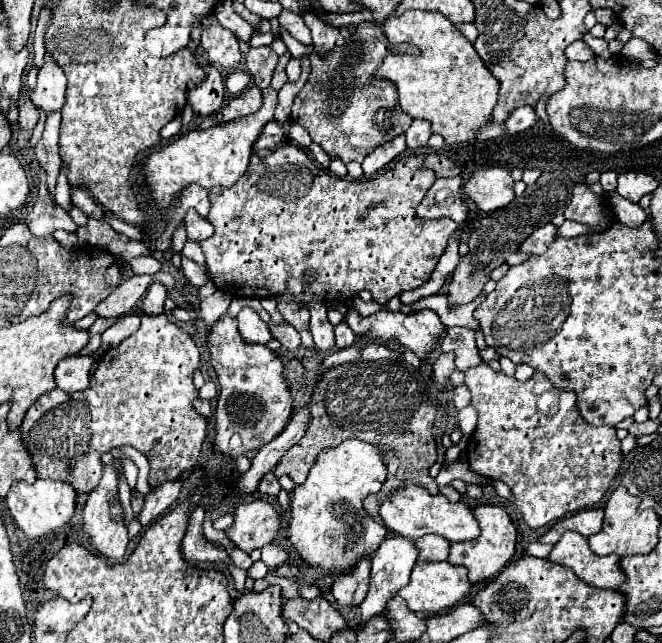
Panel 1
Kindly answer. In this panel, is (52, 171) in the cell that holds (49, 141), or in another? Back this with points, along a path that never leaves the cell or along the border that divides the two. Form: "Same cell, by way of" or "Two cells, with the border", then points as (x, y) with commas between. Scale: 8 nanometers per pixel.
Same cell, by way of (50, 156)

